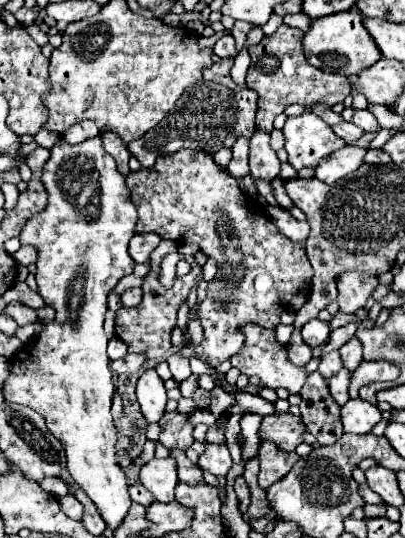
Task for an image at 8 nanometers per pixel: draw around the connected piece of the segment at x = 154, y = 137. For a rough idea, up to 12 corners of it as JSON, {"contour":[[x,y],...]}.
{"contour":[[215,62],[129,152],[151,168],[255,132],[257,94]]}

